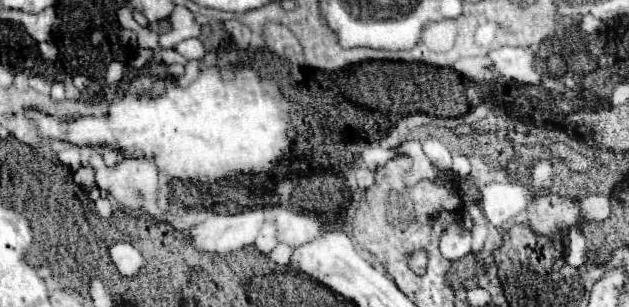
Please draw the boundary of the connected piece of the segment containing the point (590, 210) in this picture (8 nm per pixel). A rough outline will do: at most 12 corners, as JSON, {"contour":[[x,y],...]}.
{"contour":[[590,195],[584,205],[586,221],[610,217],[610,201]]}

